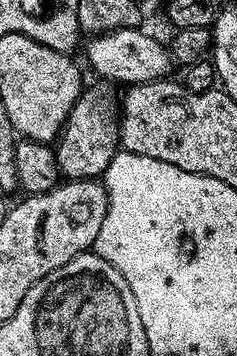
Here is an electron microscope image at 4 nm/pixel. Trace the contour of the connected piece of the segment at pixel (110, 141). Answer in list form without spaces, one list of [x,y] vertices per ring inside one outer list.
[[[98,80],[81,91],[79,100],[64,122],[54,144],[53,159],[61,175],[71,180],[90,180],[103,177],[110,160],[119,149],[119,97],[115,83]]]

